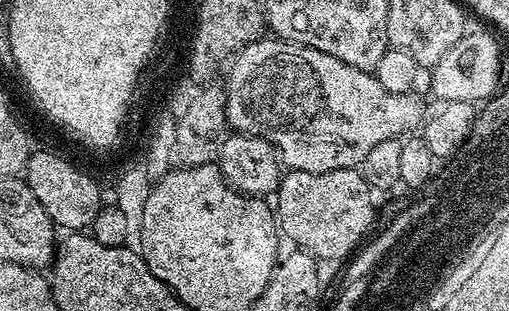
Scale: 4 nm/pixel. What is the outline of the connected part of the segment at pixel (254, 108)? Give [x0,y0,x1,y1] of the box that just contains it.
[223,35,426,173]

